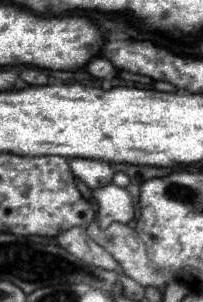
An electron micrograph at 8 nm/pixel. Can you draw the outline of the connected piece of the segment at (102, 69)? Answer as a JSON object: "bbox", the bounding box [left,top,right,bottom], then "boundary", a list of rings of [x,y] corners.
{"bbox":[85,56,119,78],"boundary":[[[95,56],[93,60],[89,60],[85,70],[95,78],[115,78],[119,74],[119,70],[113,64],[107,64],[107,60],[103,60],[101,56]]]}

